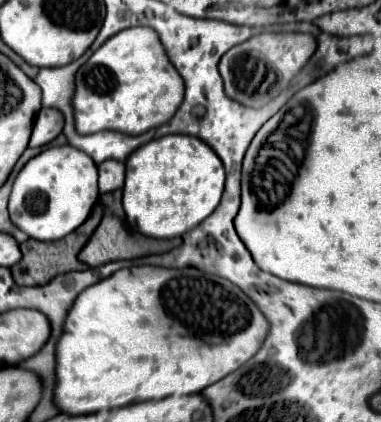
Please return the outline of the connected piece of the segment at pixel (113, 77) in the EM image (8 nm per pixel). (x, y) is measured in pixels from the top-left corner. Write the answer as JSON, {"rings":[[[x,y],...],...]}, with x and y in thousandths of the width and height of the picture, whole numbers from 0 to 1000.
{"rings":[[[388,62],[331,66],[283,90],[199,175],[189,261],[205,318],[299,308],[373,318],[436,294],[483,232],[483,194],[436,137],[415,81]]]}

